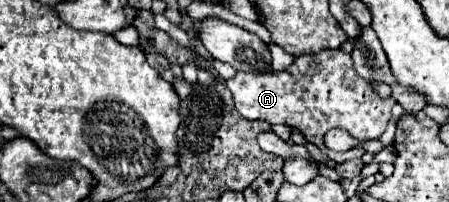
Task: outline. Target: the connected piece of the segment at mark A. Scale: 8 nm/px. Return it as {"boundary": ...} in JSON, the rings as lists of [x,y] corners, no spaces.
{"boundary":[[[323,50],[319,54],[297,56],[295,62],[283,72],[269,72],[269,74],[237,72],[235,78],[227,80],[227,88],[231,90],[233,100],[235,100],[235,108],[243,118],[247,118],[247,120],[265,120],[269,124],[287,124],[291,128],[297,128],[305,136],[307,142],[313,142],[315,146],[319,146],[321,152],[327,154],[333,162],[345,162],[345,160],[351,160],[351,158],[361,158],[365,154],[365,150],[361,146],[355,146],[355,148],[351,148],[347,152],[329,150],[323,144],[323,136],[329,130],[341,128],[341,130],[349,132],[359,142],[379,138],[387,128],[387,122],[391,118],[391,108],[395,104],[393,98],[387,98],[387,100],[379,98],[375,94],[373,86],[355,74],[351,56],[341,52],[341,50]]]}

